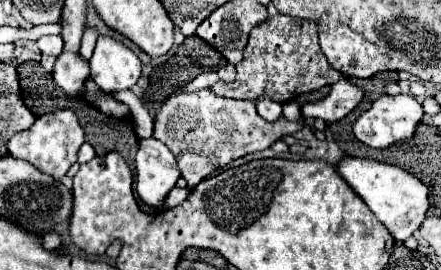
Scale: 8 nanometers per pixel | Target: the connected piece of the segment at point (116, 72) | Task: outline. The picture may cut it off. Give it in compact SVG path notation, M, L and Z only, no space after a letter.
M102 35L90 59L90 77L104 91L132 89L140 77L140 59L124 43Z

